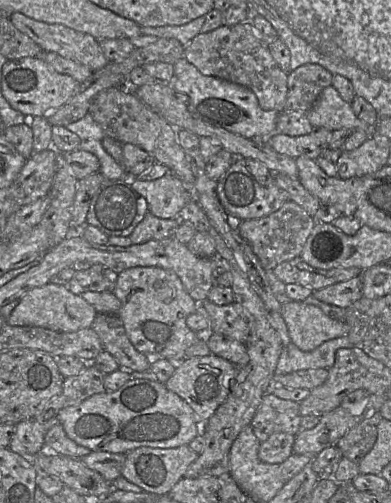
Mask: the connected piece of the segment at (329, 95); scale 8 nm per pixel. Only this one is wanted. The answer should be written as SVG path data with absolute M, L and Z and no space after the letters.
M331 85L322 91L316 103L308 111L308 119L313 127L324 127L330 131L342 128L352 131L363 130L369 136L375 135L375 127L359 119L352 105L344 101Z

